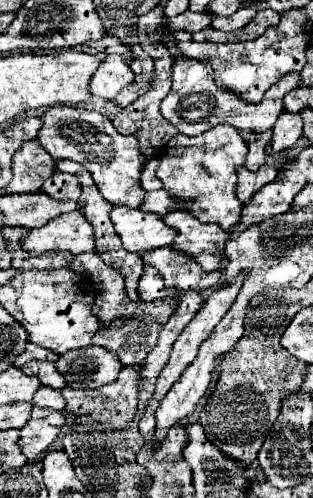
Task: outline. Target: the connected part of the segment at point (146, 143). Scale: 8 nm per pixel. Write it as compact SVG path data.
M167 54L167 58L163 58L163 56L157 58L155 60L155 70L153 70L155 76L153 76L151 88L145 94L141 94L133 104L121 108L121 112L113 118L113 126L117 128L119 134L135 134L137 136L139 152L143 154L145 162L149 162L151 158L159 156L165 150L167 142L177 134L177 128L173 124L165 122L165 118L159 112L159 104L165 98L165 94L169 94L169 86L171 86L171 64L173 64L173 60L169 60L169 54Z

